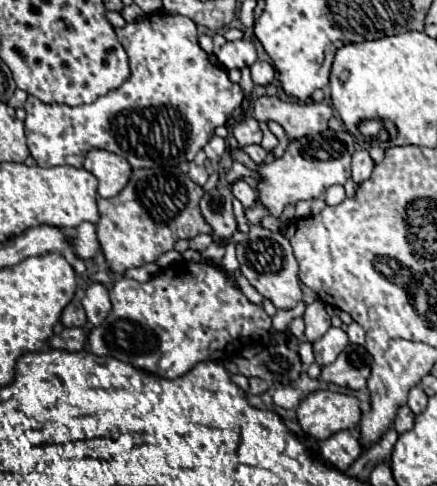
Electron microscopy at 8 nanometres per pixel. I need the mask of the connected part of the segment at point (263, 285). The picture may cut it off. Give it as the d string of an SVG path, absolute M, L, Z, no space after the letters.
M250 225L248 239L236 245L236 257L240 261L240 273L260 295L268 297L274 303L274 307L292 309L302 299L302 289L298 281L298 261L288 239L282 233Z

